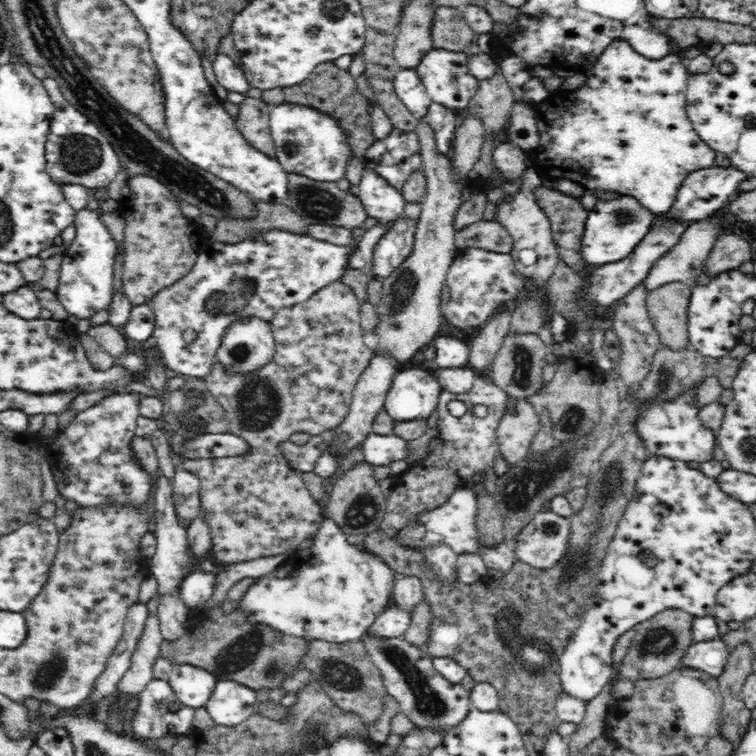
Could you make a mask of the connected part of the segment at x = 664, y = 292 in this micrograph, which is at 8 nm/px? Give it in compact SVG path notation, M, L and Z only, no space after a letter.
M672 282L652 289L646 306L661 338L661 346L679 351L690 347L689 302L692 297L689 282Z

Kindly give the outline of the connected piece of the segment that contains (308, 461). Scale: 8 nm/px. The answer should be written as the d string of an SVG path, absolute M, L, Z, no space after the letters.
M325 430L320 434L312 435L312 438L304 446L298 446L288 439L286 442L280 443L279 447L294 470L300 473L312 472L316 460L322 456L324 450L331 448L333 441L332 430Z

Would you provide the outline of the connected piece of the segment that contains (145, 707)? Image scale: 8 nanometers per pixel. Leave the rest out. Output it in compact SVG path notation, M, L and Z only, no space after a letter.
M152 679L138 694L137 716L133 719L132 733L136 738L157 739L185 734L192 727L195 708L185 706L176 696L167 680Z

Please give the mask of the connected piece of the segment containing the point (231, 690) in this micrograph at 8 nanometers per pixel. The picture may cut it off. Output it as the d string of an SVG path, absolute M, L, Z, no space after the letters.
M217 681L210 701L204 706L216 724L236 726L250 716L259 712L259 701L256 691L234 681Z

